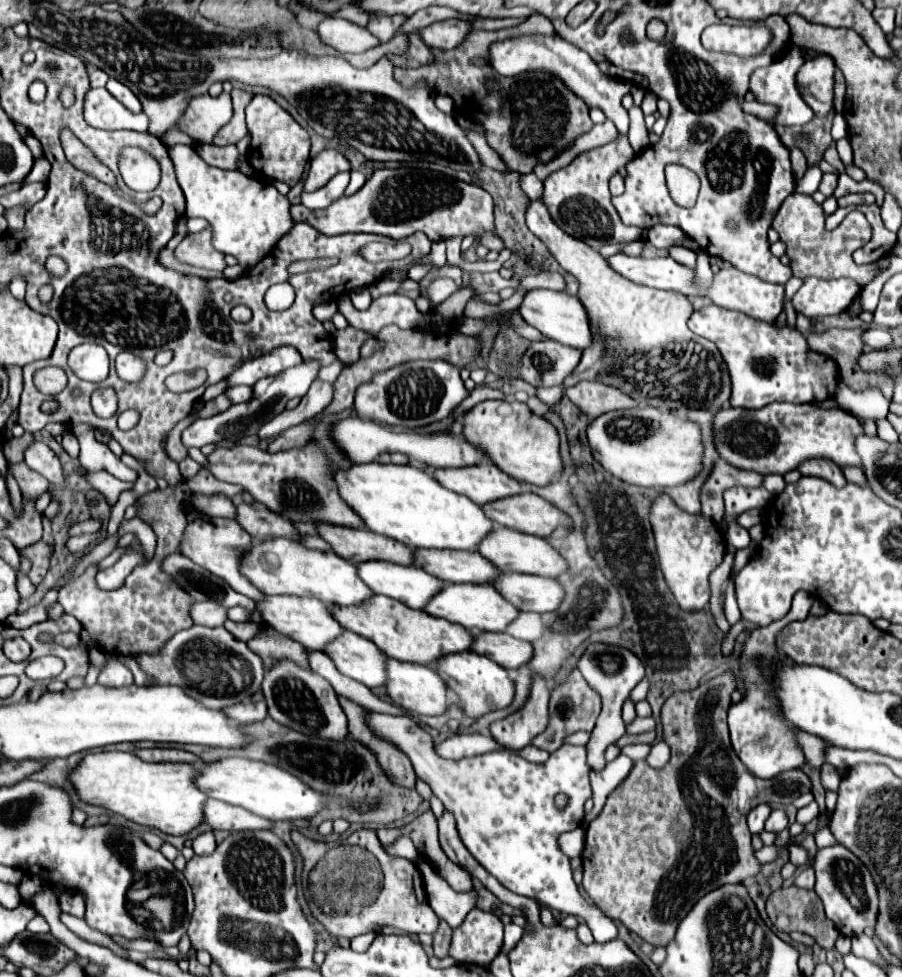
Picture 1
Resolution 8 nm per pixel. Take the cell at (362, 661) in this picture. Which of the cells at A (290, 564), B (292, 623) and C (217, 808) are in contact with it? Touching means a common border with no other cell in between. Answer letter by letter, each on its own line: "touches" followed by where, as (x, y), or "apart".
A: apart
B: touches (333, 639)
C: apart

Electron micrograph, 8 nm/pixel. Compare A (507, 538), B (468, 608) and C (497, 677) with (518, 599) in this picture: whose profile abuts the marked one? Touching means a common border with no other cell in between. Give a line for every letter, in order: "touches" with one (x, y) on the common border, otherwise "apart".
A: touches (531, 574)
B: touches (506, 598)
C: apart

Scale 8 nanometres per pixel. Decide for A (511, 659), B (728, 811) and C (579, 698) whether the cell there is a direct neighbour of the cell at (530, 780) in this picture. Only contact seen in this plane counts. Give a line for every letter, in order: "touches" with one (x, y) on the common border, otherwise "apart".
A: apart
B: touches (602, 912)
C: touches (558, 748)

